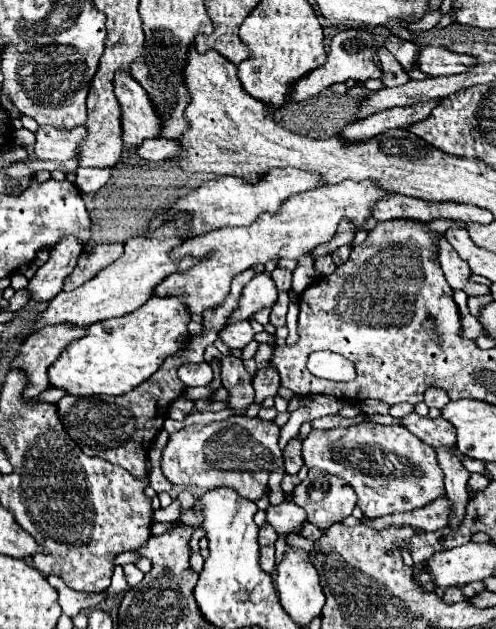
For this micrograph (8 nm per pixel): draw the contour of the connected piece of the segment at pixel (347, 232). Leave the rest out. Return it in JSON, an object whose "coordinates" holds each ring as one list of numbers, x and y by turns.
{"coordinates":[[342,222,340,228,338,228,336,238,326,244,326,254,334,252,336,248,340,248,340,246,344,246,344,244,350,244,352,240,354,240,354,228,352,228,348,222]]}

